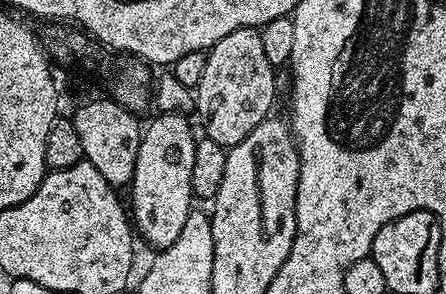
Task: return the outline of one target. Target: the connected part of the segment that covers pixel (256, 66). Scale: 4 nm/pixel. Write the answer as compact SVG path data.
M237 29L232 31L232 35L224 35L224 39L220 39L220 43L213 45L206 53L204 75L196 90L196 113L202 116L201 132L227 147L252 135L257 125L271 116L273 109L270 108L274 105L274 73L276 67L268 63L264 56L258 29Z

